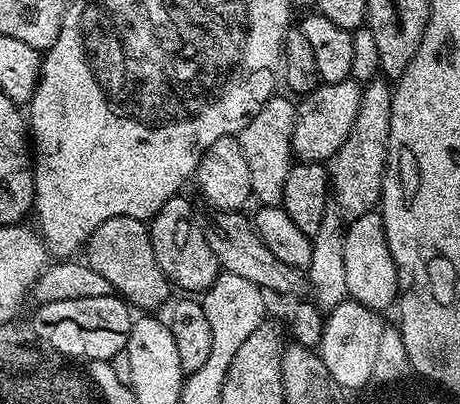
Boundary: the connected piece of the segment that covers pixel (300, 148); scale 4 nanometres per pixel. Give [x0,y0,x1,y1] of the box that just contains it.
[292,80,363,163]

